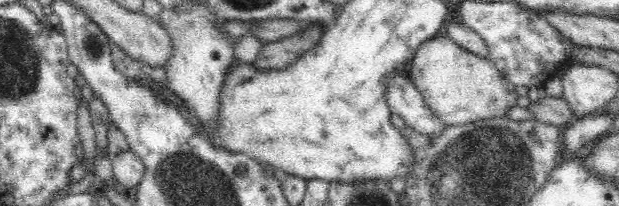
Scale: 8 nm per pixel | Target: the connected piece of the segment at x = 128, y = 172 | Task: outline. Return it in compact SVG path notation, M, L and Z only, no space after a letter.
M127 149L112 155L112 172L116 186L122 190L137 185L143 179L145 166L133 150Z

